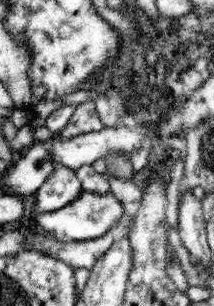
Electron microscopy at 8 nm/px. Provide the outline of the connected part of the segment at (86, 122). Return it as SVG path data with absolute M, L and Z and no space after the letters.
M87 101L78 104L77 110L68 121L64 130L56 133L59 140L72 140L80 134L88 134L90 132L98 132L103 129L102 121L98 117L95 101Z

